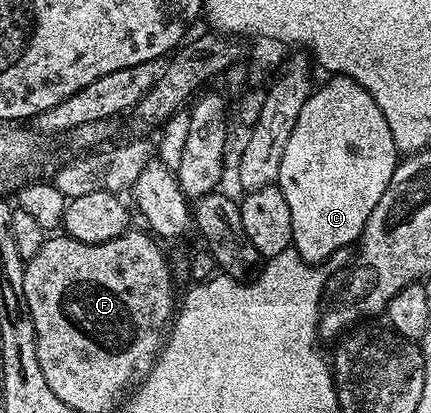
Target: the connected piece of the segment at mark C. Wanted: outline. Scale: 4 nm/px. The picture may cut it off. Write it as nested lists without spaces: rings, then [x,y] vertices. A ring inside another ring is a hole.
[[[334,74],[329,79],[327,84],[322,84],[319,88],[317,85],[304,102],[304,110],[300,110],[300,118],[296,118],[296,126],[292,126],[288,146],[284,146],[284,158],[280,158],[280,174],[276,181],[276,187],[284,194],[284,202],[288,202],[288,210],[292,213],[292,238],[294,239],[292,247],[301,260],[306,261],[307,264],[317,265],[326,262],[322,260],[328,259],[333,252],[338,252],[349,244],[351,247],[362,235],[372,210],[376,210],[376,202],[380,202],[384,190],[390,185],[390,179],[400,159],[398,147],[392,138],[392,130],[388,130],[388,121],[384,119],[384,114],[380,114],[380,106],[376,106],[376,98],[372,98],[372,94],[368,94],[368,90],[364,90],[364,86],[357,84],[351,76]]]

